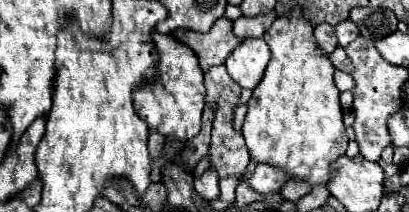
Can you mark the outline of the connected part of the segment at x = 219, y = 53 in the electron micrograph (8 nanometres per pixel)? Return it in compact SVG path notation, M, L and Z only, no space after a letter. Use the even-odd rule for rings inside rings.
M225 17L215 21L211 31L207 31L207 33L177 29L173 35L181 41L193 43L193 49L199 57L203 71L209 71L209 67L213 67L213 65L223 65L227 55L241 43L241 39L233 35L233 21L229 21Z

